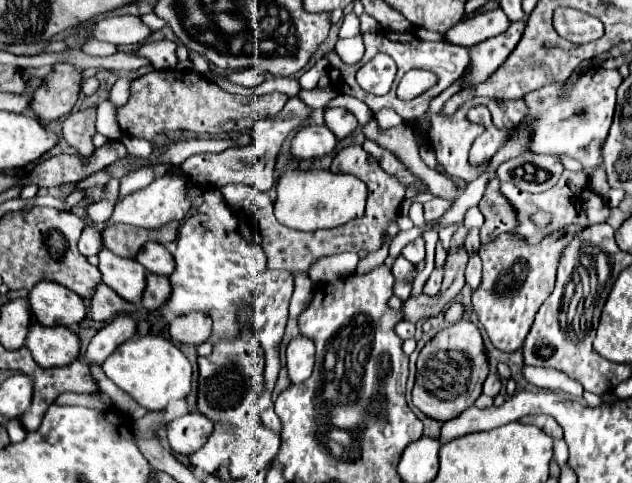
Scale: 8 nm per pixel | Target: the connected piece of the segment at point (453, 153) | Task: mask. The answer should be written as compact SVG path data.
M460 106L452 116L432 114L430 126L424 130L428 144L436 152L438 164L444 166L446 174L470 182L468 150L476 136L485 131L482 124L472 124L466 120L466 110L470 106Z

